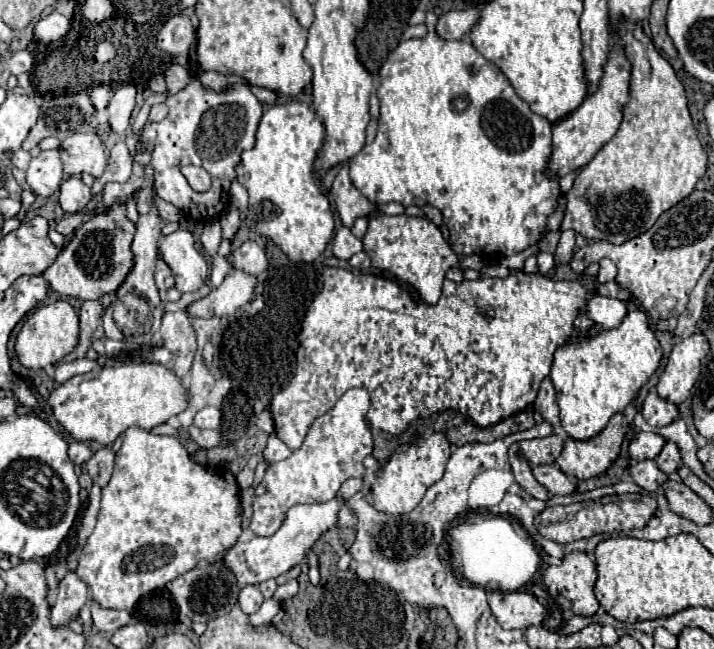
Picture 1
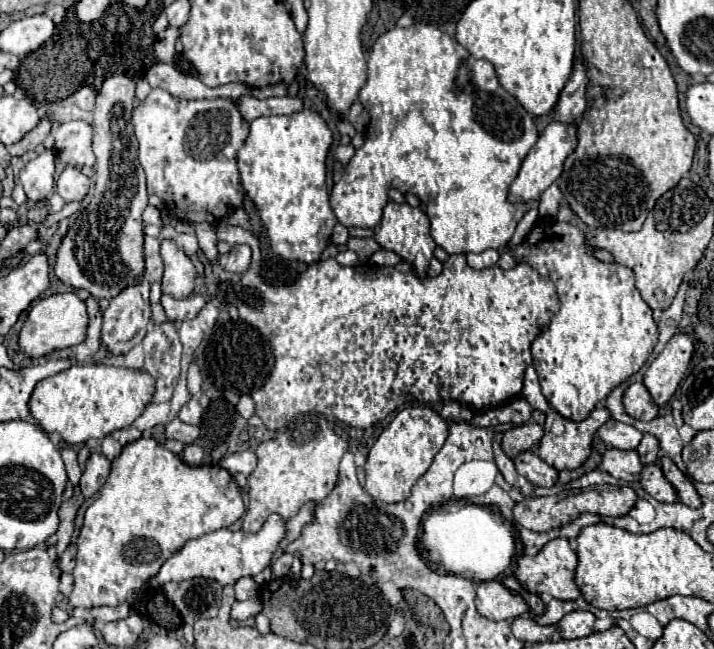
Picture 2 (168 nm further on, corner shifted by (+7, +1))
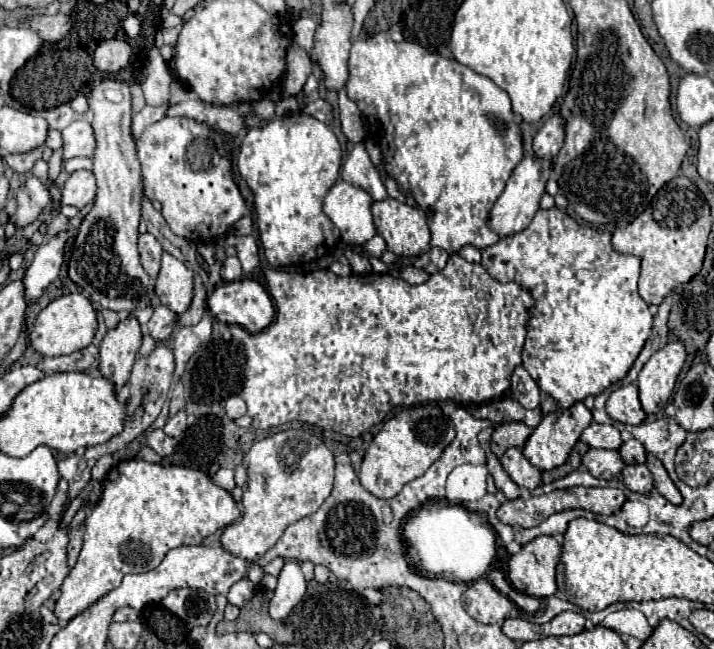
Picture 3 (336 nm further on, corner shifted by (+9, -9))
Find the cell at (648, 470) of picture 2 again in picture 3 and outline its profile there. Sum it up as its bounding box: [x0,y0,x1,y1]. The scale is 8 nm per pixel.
[623,465,653,495]

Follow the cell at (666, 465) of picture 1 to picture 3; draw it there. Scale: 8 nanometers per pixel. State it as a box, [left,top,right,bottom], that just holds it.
[619,439,647,465]

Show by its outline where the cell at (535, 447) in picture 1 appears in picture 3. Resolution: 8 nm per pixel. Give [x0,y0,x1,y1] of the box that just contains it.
[491,423,533,459]

